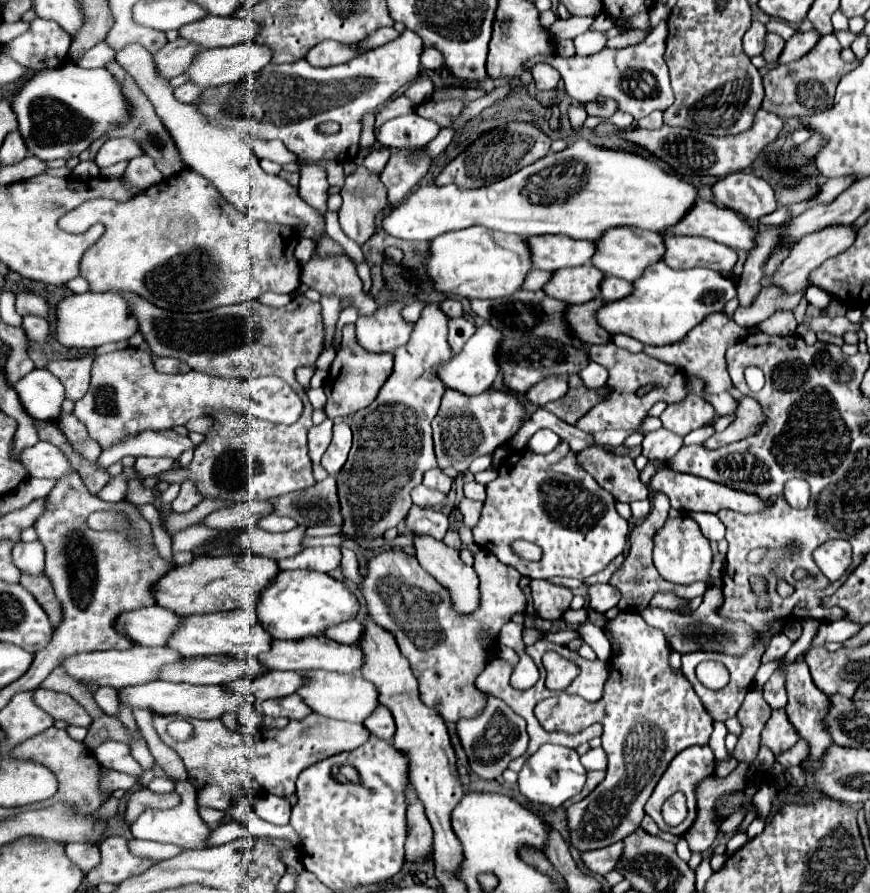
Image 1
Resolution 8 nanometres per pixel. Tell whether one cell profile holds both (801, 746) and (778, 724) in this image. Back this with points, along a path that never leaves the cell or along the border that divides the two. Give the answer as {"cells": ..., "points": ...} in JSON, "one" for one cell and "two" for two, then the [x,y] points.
{"cells":"two","points":[[776,756],[788,751],[800,740]]}

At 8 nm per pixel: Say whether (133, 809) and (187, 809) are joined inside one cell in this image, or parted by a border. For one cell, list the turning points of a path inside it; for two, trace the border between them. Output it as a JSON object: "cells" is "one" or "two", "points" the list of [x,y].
{"cells":"two","points":[[130,827],[139,818],[139,815],[147,809],[160,809],[164,811],[165,809],[176,807],[180,803],[180,795],[175,790]]}

